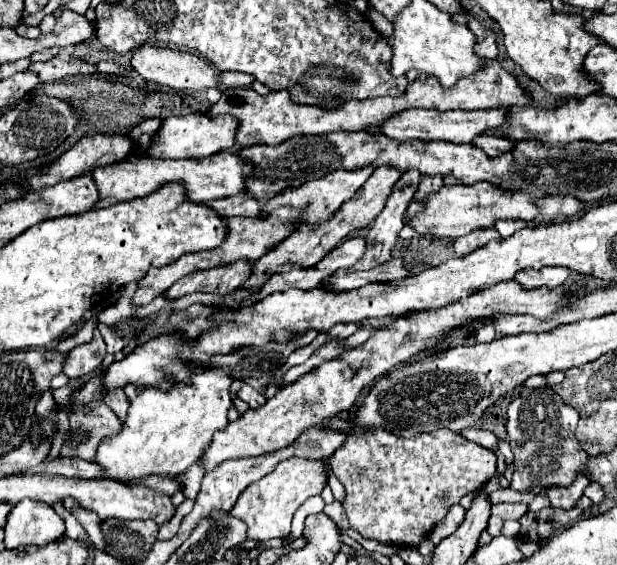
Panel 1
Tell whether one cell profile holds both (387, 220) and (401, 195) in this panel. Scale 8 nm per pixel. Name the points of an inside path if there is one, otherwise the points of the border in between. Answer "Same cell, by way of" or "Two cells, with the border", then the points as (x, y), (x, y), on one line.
Same cell, by way of (395, 220)

